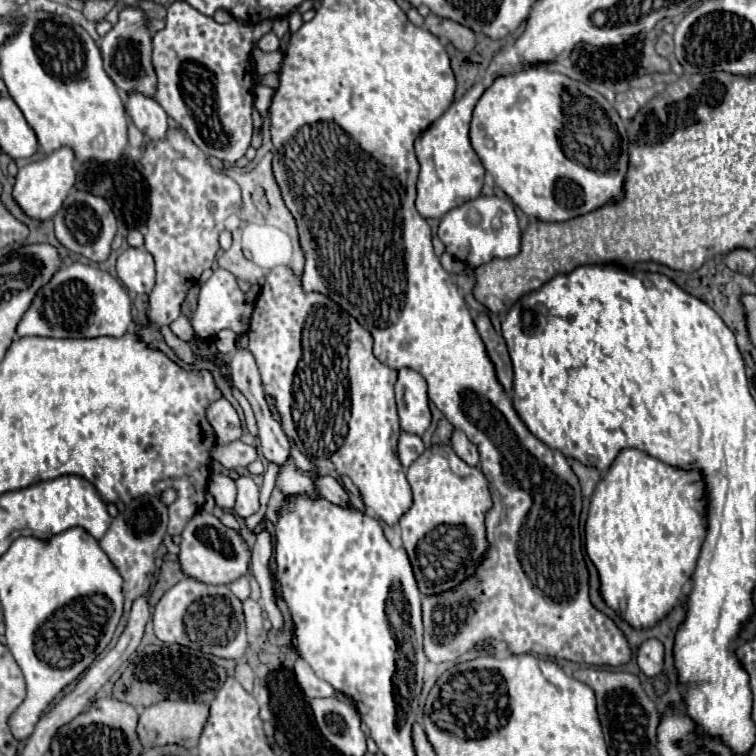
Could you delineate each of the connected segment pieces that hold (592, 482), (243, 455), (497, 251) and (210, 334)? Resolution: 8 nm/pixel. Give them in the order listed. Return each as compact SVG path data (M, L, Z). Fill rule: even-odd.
M572 460L572 470L574 470L574 474L576 474L578 480L580 480L582 494L584 494L584 496L592 496L596 484L600 482L600 472L598 472L596 468L592 468L592 466L580 464L578 460Z
M242 440L230 442L226 446L218 446L216 448L216 458L224 468L240 468L240 466L248 466L250 462L254 462L258 458L256 448L244 444Z
M478 196L476 200L468 200L468 204L452 208L452 212L444 214L438 226L438 238L444 242L446 252L456 260L476 268L492 258L510 258L520 252L520 228L514 206L506 198L498 196ZM496 208L500 210L500 228L492 228L492 220L496 218Z
M216 268L214 274L200 286L200 296L198 296L198 308L192 316L192 328L196 336L200 338L214 338L218 330L230 328L230 330L244 330L244 322L252 314L252 304L246 300L246 294L238 288L234 274L230 274L224 268Z

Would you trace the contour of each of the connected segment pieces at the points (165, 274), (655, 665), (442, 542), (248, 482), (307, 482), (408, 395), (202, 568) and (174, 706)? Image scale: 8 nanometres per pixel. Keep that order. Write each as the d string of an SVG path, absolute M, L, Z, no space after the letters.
M168 128L164 140L150 140L144 146L140 164L148 182L148 232L146 250L156 260L156 286L150 292L150 320L156 328L170 326L180 316L180 304L200 274L212 266L218 252L218 234L230 214L242 206L240 186L226 174L212 168L208 156L188 140L180 128Z
M646 640L638 650L638 666L646 676L656 676L662 672L664 646L660 640Z
M436 444L436 446L426 448L410 464L406 478L410 482L414 502L412 502L412 508L408 512L404 512L404 516L400 518L402 542L404 542L404 548L410 556L420 592L422 594L438 594L438 592L454 588L466 576L472 576L472 572L474 572L472 566L480 562L480 558L484 556L484 552L488 548L486 528L484 528L486 512L492 506L490 492L488 492L488 480L480 472L480 468L472 468L472 466L464 464L464 460L460 460L456 456L456 452L446 444Z
M240 476L236 480L236 488L238 488L238 496L236 496L234 512L240 518L248 518L254 512L258 512L258 508L260 508L260 502L258 502L258 486L254 484L252 476Z
M292 444L292 454L288 458L288 462L282 466L278 478L276 478L276 486L282 490L284 496L290 496L290 494L298 494L298 492L306 492L308 496L316 498L320 496L316 486L312 484L312 480L304 474L306 470L316 470L312 466L312 462L300 454L294 444Z
M412 368L398 370L396 382L396 404L400 428L408 434L422 436L430 426L430 408L426 394L426 380Z
M200 510L182 530L178 564L186 576L204 584L230 584L236 578L248 574L250 550L240 534L226 528L214 514Z
M162 700L158 704L144 708L144 712L138 716L136 732L138 732L140 744L144 744L144 748L178 744L178 746L184 746L188 750L194 750L198 746L198 738L202 734L206 718L208 718L208 706L206 704L184 702L184 700L178 700L178 702Z

